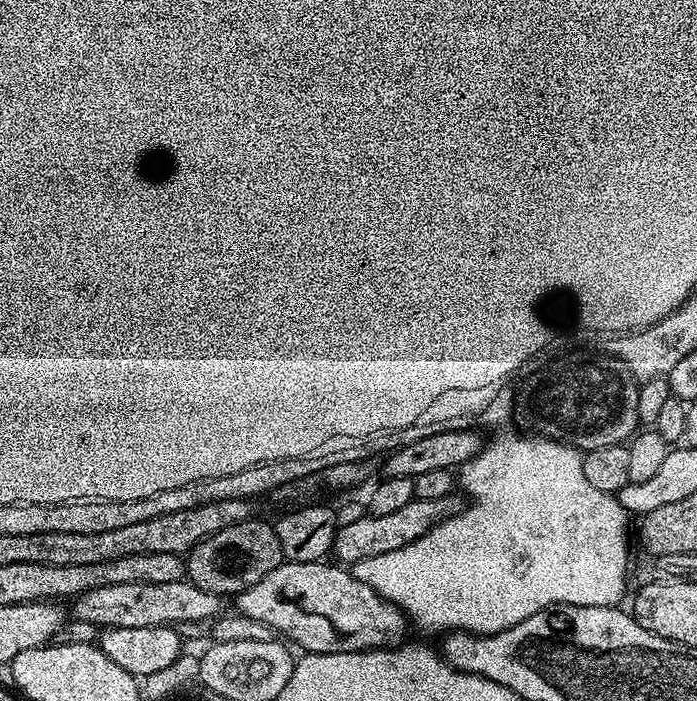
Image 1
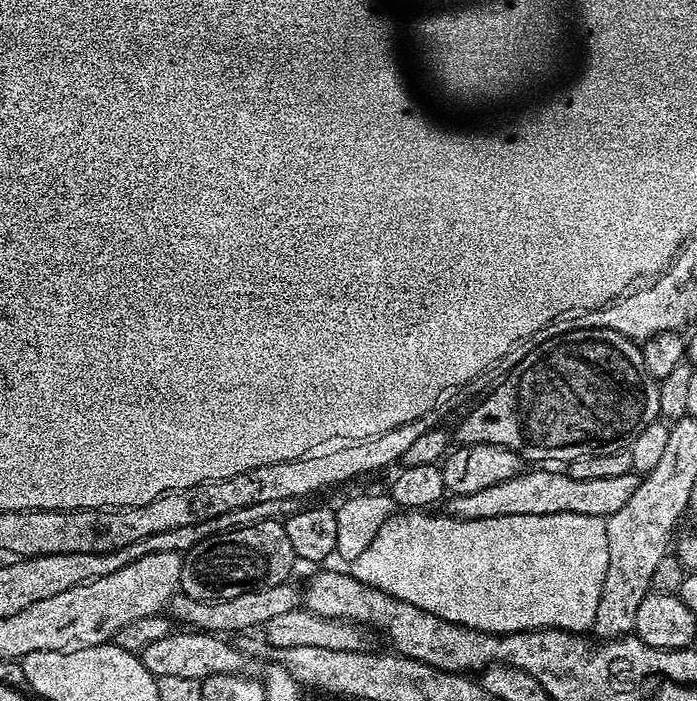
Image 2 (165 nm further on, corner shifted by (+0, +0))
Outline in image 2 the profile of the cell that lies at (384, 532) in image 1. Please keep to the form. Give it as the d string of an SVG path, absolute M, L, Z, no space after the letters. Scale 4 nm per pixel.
M536 466L533 472L521 471L519 476L506 478L506 482L494 482L494 486L486 486L486 490L477 490L474 494L452 496L447 501L447 515L453 520L481 520L482 518L514 518L514 514L590 514L607 518L610 514L618 514L622 506L630 499L630 494L640 485L641 477L627 472L618 474L618 478L570 478L567 471L547 472L547 467Z

